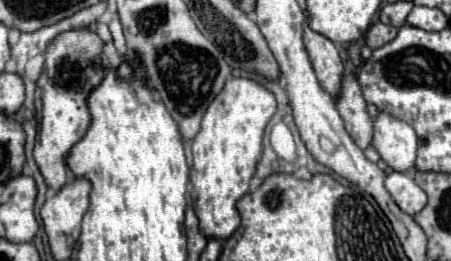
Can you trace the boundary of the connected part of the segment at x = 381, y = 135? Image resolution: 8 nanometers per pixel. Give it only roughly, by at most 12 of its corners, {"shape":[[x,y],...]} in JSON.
{"shape":[[386,112],[372,146],[392,170],[414,168],[416,132]]}

